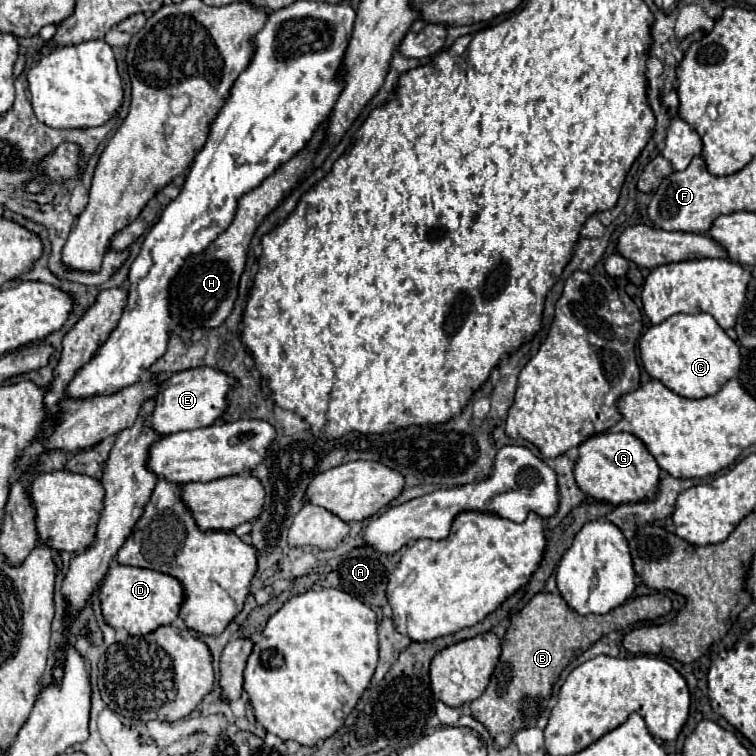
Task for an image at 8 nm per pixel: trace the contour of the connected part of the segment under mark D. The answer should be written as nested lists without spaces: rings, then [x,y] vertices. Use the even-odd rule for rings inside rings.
[[[122,564],[110,566],[110,570],[104,578],[104,584],[100,588],[102,614],[104,614],[106,622],[112,628],[128,630],[128,634],[132,634],[132,636],[150,634],[160,626],[172,624],[176,620],[184,600],[186,600],[184,586],[178,578],[156,572],[156,570],[122,566]]]

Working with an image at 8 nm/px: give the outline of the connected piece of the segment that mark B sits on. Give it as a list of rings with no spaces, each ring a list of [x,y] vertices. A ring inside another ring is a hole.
[[[540,592],[536,594],[518,614],[510,618],[510,626],[502,640],[502,656],[486,692],[476,698],[470,708],[472,716],[480,720],[494,736],[496,748],[506,748],[514,734],[522,728],[534,726],[544,704],[552,696],[552,686],[562,674],[562,670],[580,652],[588,650],[608,632],[626,628],[642,620],[654,620],[672,610],[672,600],[660,592],[632,598],[608,612],[606,616],[580,616],[570,610],[560,594]],[[526,698],[526,702],[524,702]]]

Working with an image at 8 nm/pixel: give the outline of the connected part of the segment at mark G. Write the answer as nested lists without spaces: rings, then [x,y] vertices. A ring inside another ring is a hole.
[[[604,432],[596,434],[580,444],[580,456],[576,460],[576,482],[582,492],[596,500],[610,504],[626,502],[650,502],[658,496],[660,486],[660,466],[656,458],[648,452],[646,444],[630,432]]]

